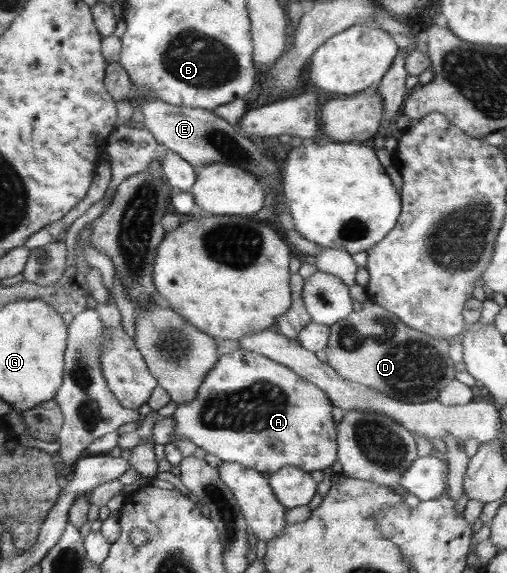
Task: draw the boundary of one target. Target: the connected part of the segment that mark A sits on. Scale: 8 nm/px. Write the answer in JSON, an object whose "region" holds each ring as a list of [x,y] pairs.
{"region":[[[238,347],[233,353],[219,355],[213,369],[204,377],[195,399],[178,404],[172,415],[175,427],[170,443],[175,438],[187,438],[221,461],[237,462],[261,473],[268,471],[272,474],[286,466],[306,472],[322,471],[337,461],[338,443],[332,406],[319,387],[305,381],[292,369],[260,353]]]}

